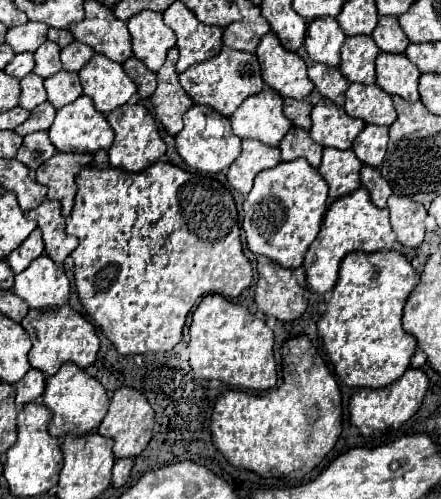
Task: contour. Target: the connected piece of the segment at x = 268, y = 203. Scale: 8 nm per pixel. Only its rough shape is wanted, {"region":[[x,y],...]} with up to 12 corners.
{"region":[[297,158],[259,172],[243,204],[253,254],[301,266],[327,184]]}

